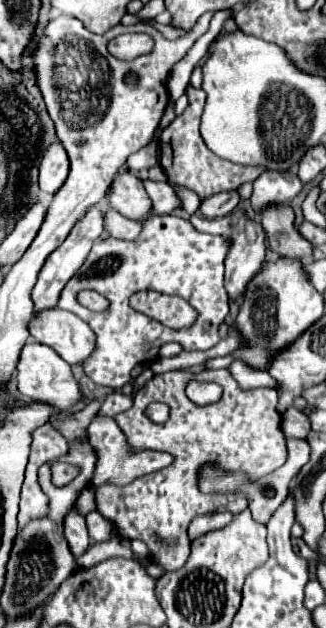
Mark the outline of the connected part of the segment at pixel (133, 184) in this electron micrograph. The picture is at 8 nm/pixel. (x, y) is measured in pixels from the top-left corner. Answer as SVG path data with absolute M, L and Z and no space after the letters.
M132 172L118 174L106 198L110 202L110 208L132 220L142 220L152 208L152 202L144 190L142 180Z

